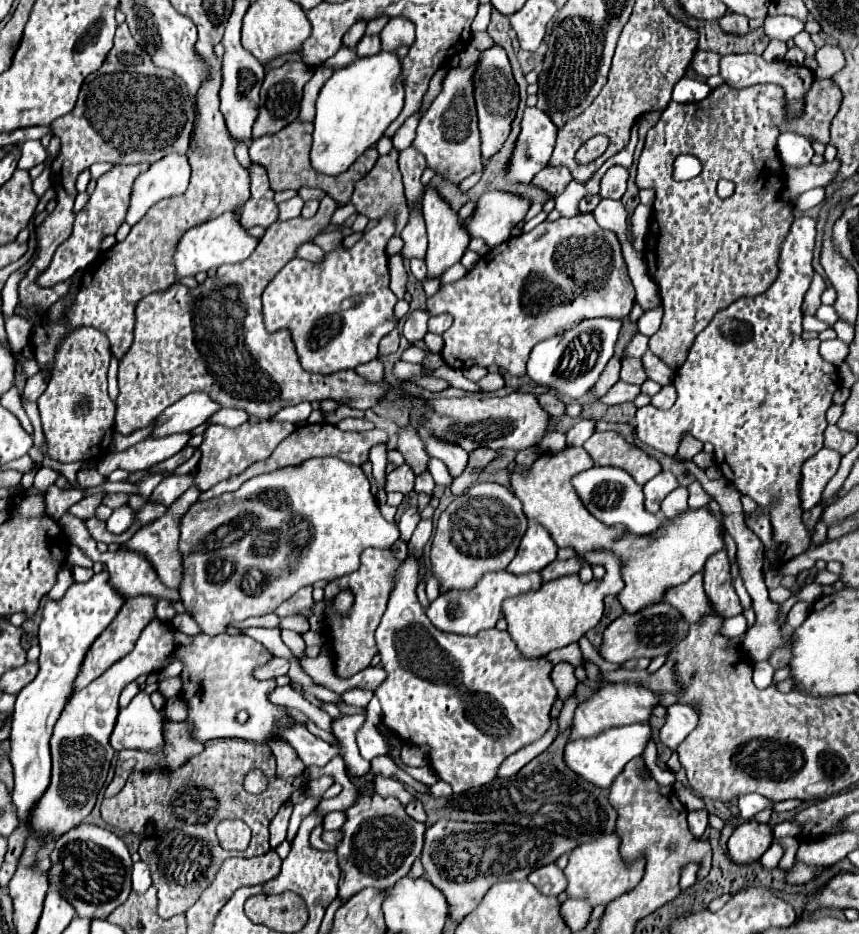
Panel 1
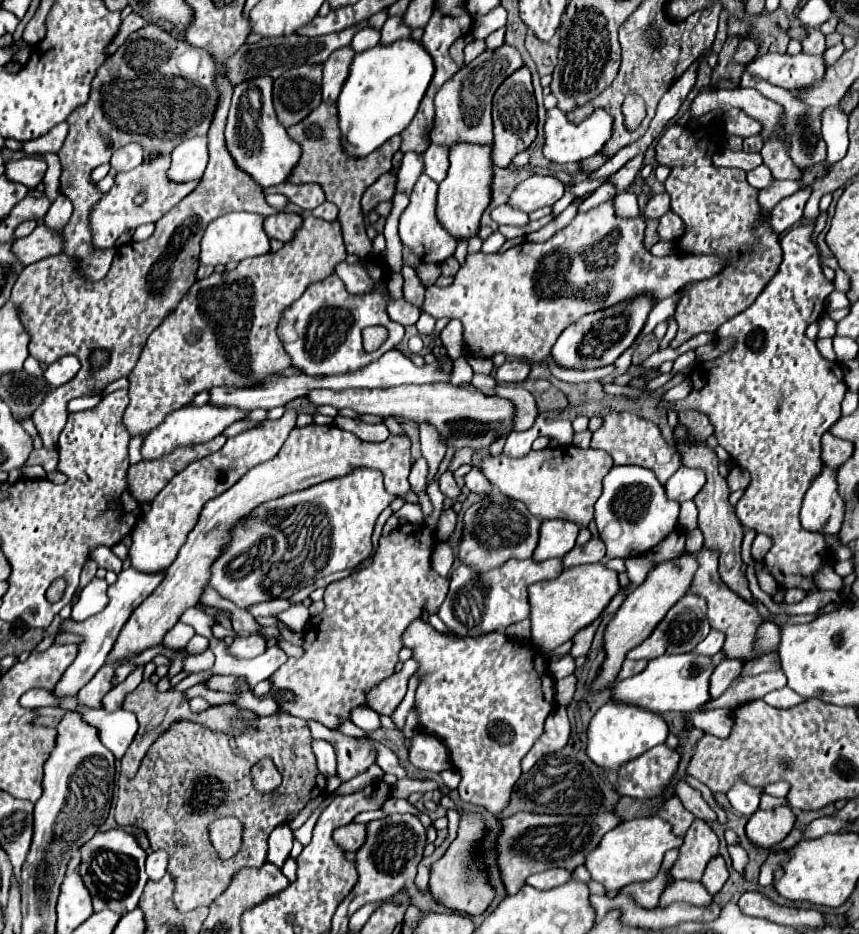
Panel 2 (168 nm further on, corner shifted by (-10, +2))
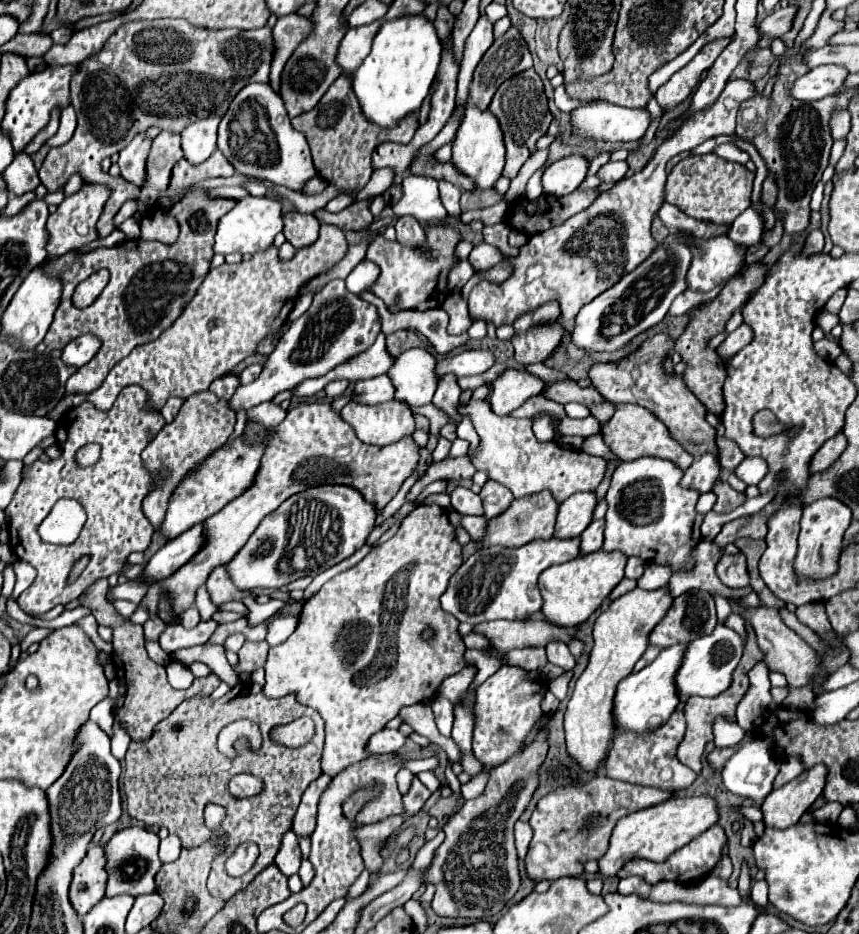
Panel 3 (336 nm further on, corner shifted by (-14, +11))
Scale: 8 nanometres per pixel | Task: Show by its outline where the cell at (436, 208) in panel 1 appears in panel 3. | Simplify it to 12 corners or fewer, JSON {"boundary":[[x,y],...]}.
{"boundary":[[466,110],[452,162],[480,190],[496,184],[504,166],[498,118]]}

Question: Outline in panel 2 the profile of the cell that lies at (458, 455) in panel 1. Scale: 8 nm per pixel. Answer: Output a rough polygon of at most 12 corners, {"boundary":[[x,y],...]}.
{"boundary":[[476,467],[464,475],[464,485],[474,493],[490,495],[492,485]]}

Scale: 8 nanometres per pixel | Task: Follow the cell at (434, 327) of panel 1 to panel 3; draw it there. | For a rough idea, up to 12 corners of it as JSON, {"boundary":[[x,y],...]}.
{"boundary":[[460,290],[442,308],[450,316],[448,334],[464,334],[472,320]]}

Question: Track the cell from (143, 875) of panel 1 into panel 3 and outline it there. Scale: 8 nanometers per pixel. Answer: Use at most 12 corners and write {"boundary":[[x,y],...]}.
{"boundary":[[168,834],[160,842],[162,862],[174,862],[180,856],[180,838]]}

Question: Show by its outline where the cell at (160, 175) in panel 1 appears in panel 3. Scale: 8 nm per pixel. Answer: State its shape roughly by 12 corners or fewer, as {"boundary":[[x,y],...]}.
{"boundary":[[208,116],[182,130],[184,158],[204,162],[216,150],[220,118]]}

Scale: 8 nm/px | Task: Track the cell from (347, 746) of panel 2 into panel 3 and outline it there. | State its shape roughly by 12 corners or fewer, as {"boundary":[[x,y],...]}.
{"boundary":[[380,730],[370,738],[372,754],[396,752],[406,744],[400,730]]}

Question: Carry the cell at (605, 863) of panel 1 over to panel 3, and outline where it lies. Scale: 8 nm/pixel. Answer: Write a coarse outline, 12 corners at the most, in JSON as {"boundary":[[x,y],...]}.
{"boundary":[[710,796],[670,798],[624,816],[598,860],[666,860],[718,822]]}

